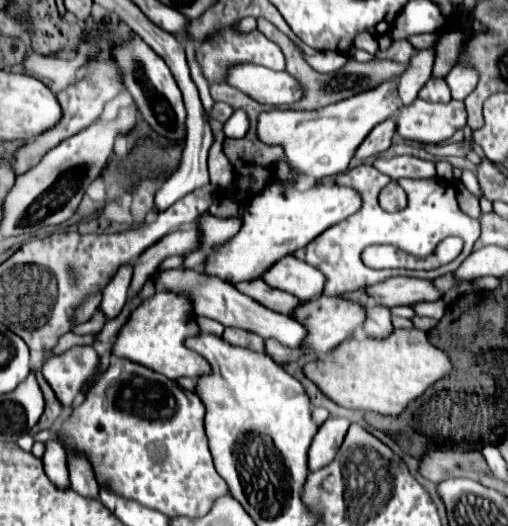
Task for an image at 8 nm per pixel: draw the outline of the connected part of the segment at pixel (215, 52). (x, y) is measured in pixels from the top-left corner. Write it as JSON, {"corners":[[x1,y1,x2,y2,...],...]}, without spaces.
{"corners":[[234,29,219,31,216,36,211,39,205,39,198,45,196,57,198,57,200,65,202,65,204,77,210,83,222,83,224,77,226,77,228,67,238,65,238,63,254,63,254,65,264,65,264,67,276,69,276,71,284,71,282,49,276,43,272,43,270,39,266,39,260,31,252,31,248,35,240,35]]}

